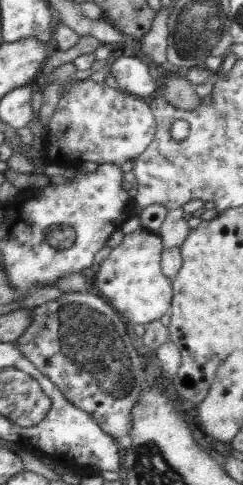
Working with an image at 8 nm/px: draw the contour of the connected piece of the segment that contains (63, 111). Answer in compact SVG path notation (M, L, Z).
M86 79L79 81L60 98L47 130L45 160L49 162L48 168L65 172L84 162L121 165L134 160L154 140L156 119L148 99Z

